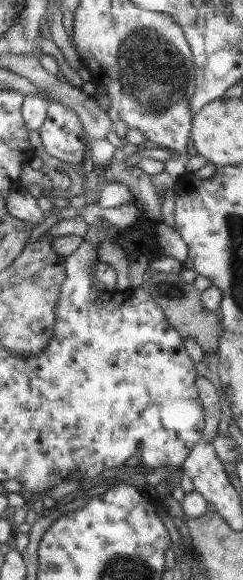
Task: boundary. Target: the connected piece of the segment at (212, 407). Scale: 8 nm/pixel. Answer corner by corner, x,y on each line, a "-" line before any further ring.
201,375
196,377
196,386
204,413
202,439
207,442
212,442
218,436
217,426
223,416
221,403
219,402
219,393
215,386
213,386
213,383

